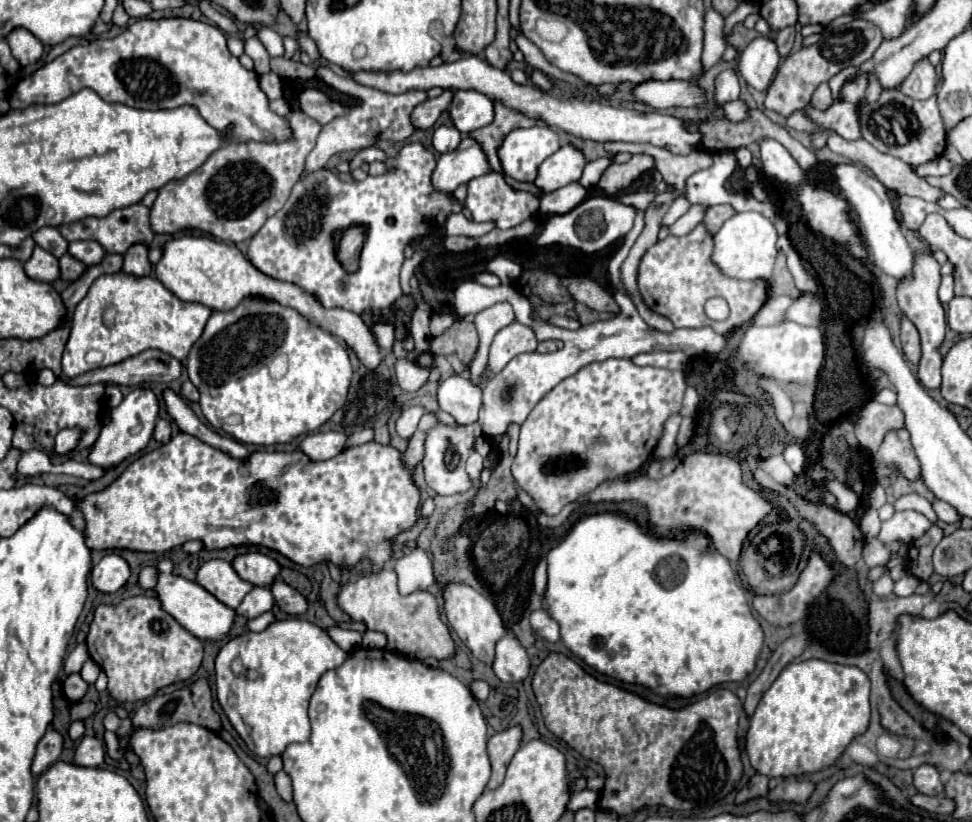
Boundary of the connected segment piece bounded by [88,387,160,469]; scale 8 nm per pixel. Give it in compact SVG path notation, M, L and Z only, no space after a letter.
M142 387L132 389L122 399L122 403L112 409L112 413L110 413L112 421L102 427L100 437L98 437L98 441L92 447L92 453L88 457L90 463L100 465L104 469L110 469L110 467L122 463L128 455L142 451L152 437L152 431L154 431L154 425L158 419L158 411L160 411L160 401L152 389L142 389Z

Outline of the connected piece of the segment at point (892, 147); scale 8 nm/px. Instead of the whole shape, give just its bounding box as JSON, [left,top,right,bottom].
[860,89,946,165]

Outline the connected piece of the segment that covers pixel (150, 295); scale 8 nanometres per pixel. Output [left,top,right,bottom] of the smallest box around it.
[62,271,212,379]

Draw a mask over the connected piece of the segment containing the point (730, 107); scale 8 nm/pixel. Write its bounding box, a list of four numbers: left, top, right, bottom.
[722,101,748,121]

